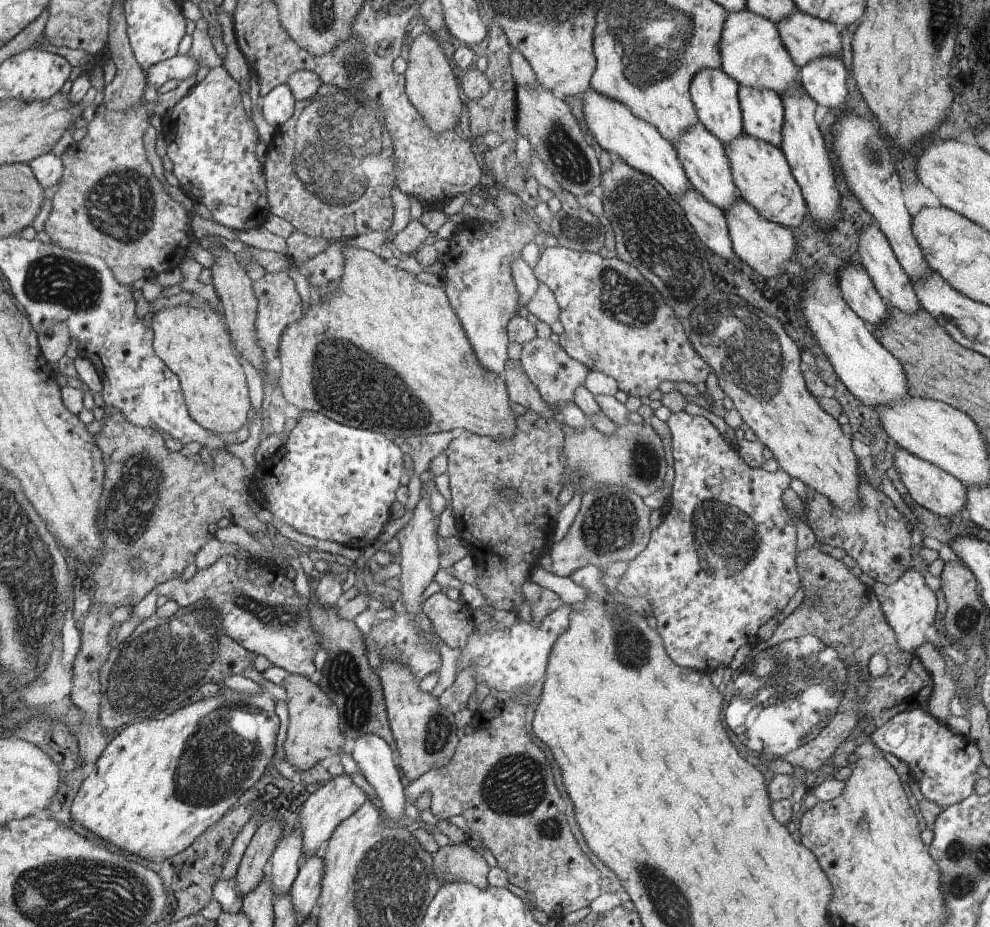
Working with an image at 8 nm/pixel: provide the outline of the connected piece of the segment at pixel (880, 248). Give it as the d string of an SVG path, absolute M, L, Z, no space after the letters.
M868 226L862 234L860 234L860 257L861 265L869 274L878 294L885 300L887 304L892 304L894 308L898 308L904 314L914 314L918 312L919 305L914 289L912 288L911 278L904 272L904 268L898 262L897 256L894 254L890 243L883 232L880 232L878 226Z

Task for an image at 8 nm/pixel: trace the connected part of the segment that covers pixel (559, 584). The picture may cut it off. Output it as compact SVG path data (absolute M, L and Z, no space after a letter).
M536 567L532 570L530 580L546 588L546 590L552 590L554 594L558 594L562 603L580 604L587 597L584 589L578 586L570 577L560 577L554 573L546 572L542 567Z

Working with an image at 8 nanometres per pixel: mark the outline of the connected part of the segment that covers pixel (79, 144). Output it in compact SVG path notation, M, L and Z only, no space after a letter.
M144 100L138 106L132 106L130 110L124 110L124 112L100 110L92 121L88 124L82 124L82 127L86 129L84 138L73 142L69 149L61 156L62 164L65 166L65 172L62 174L61 181L56 188L57 191L51 199L52 209L49 217L44 222L44 232L48 234L52 243L56 243L66 250L74 250L74 252L83 252L84 254L91 254L92 256L102 258L124 286L130 286L136 280L140 280L140 278L150 280L161 272L178 270L180 264L186 262L187 258L190 258L190 244L196 240L198 235L194 212L187 214L186 206L182 206L179 202L172 199L170 190L166 189L166 184L162 184L154 176L154 168L152 168L152 164L150 164L148 156L146 156L144 134L146 134L147 128L154 126L154 118L150 118L150 110L147 110L146 107L148 103L150 102Z

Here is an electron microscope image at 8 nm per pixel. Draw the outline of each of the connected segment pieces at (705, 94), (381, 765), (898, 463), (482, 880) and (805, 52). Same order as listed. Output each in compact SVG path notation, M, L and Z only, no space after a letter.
M708 68L700 70L690 84L690 94L696 107L699 122L702 122L706 128L717 135L724 144L730 144L745 134L745 126L742 120L741 103L738 98L740 84L730 78L722 68Z
M362 734L362 736L355 739L355 747L351 754L356 764L358 764L358 768L362 771L365 780L376 792L382 812L390 818L390 821L399 821L405 814L406 797L404 796L404 786L400 780L400 774L396 766L394 766L395 752L393 747L381 736Z
M898 447L893 458L894 466L904 486L906 486L910 496L912 496L917 504L928 508L928 510L938 514L938 516L946 516L946 518L951 519L952 516L960 514L966 508L966 487L958 478L954 478L952 474L944 472L942 468L938 468L938 466L931 462L910 454L904 448Z
M466 842L440 847L433 857L433 866L442 883L458 878L478 888L487 886L487 874L491 869L484 857Z
M797 8L788 18L780 20L776 28L790 58L800 69L816 58L841 54L841 28L821 18L804 14Z

